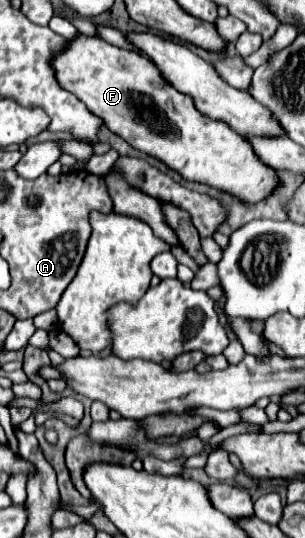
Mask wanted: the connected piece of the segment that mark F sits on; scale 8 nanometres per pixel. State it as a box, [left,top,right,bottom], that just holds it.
[52,36,280,204]

